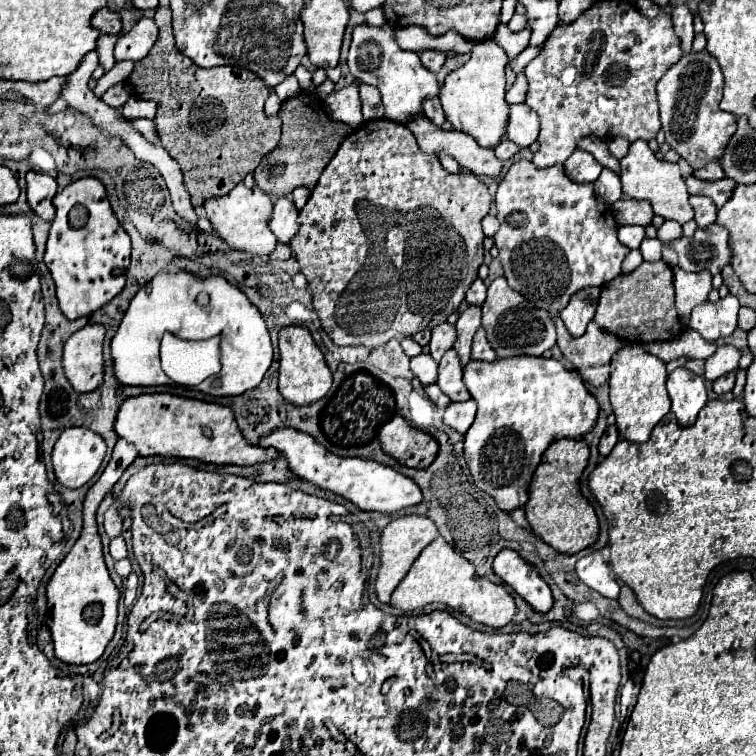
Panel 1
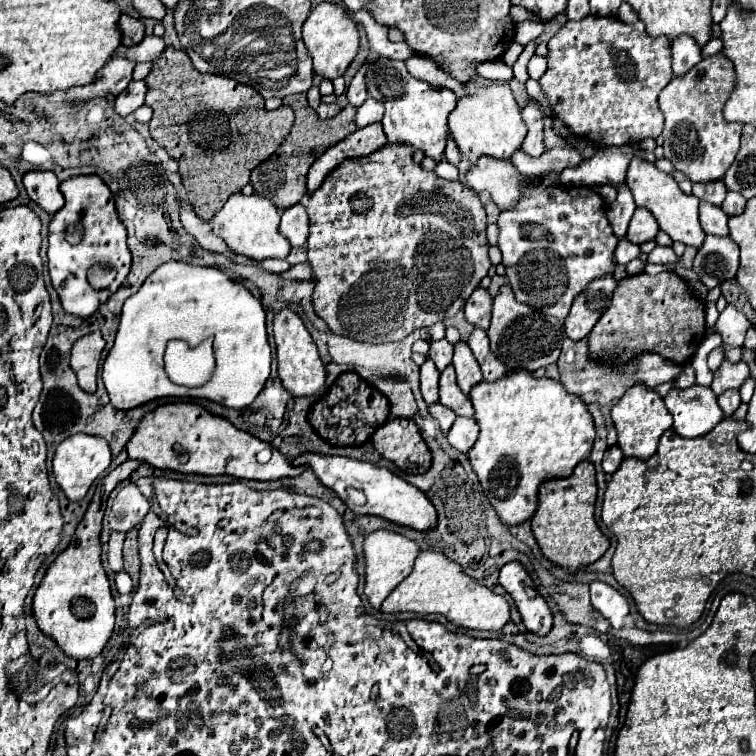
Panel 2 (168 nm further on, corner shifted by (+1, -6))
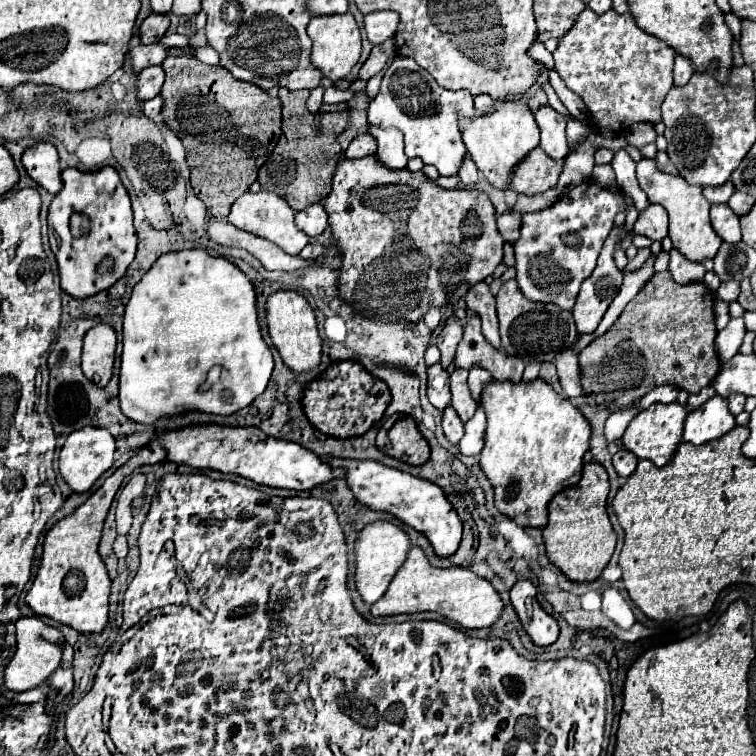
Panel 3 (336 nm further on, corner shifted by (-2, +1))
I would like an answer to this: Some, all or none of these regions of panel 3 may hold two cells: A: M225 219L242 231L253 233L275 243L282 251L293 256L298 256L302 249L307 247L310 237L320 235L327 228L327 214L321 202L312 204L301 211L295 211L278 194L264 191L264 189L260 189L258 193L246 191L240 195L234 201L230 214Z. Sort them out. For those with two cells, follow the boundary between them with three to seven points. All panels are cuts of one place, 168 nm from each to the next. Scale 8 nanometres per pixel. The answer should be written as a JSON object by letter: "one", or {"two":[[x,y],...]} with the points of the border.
{"A":{"two":[[295,211],[293,222],[308,238]]}}

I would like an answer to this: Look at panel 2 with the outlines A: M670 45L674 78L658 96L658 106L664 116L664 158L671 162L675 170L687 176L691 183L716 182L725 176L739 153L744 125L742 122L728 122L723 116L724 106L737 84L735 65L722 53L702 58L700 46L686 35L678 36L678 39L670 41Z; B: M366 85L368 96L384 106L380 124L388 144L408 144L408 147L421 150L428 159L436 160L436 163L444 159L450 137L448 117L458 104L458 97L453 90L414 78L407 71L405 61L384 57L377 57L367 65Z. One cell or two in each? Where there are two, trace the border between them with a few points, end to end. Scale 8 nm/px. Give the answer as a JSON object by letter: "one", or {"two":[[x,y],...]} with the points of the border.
{"A":{"two":[[702,58],[685,75],[674,77]]},"B":"one"}

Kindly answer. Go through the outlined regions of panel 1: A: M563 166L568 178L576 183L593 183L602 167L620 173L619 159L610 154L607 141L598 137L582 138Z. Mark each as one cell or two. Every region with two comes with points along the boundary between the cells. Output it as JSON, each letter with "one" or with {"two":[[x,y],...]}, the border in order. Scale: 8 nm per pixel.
{"A":{"two":[[577,149],[585,149],[602,166]]}}

